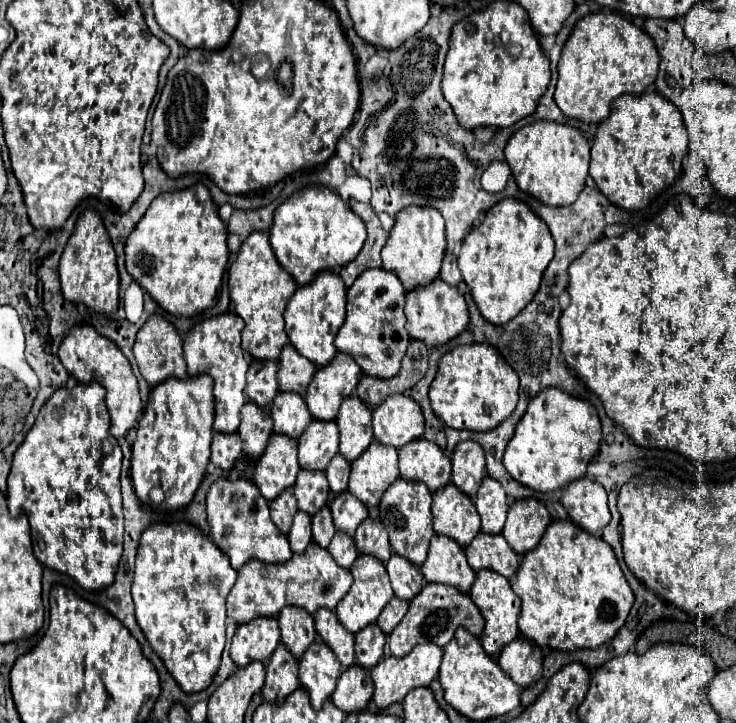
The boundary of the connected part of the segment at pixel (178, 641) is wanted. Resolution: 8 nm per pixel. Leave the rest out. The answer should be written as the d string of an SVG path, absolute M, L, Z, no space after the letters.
M184 522L170 526L154 524L152 528L148 528L148 532L144 532L136 556L132 582L136 622L154 652L162 658L172 678L186 694L208 688L220 668L220 656L226 644L226 596L234 582L236 570L228 564L228 558L196 526Z

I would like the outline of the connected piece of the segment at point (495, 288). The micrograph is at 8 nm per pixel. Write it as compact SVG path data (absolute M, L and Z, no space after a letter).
M506 198L494 204L484 220L466 236L458 264L482 316L492 324L504 324L518 316L534 298L552 256L554 240L546 222L524 202Z

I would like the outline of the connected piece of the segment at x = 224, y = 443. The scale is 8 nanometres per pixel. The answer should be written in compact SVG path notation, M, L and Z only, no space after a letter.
M220 432L214 434L210 460L212 460L218 468L230 470L230 468L234 466L234 462L238 460L240 454L242 454L240 436L236 436L236 434L220 434Z

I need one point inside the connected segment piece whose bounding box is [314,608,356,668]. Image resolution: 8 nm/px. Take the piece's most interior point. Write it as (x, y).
(331, 631)

